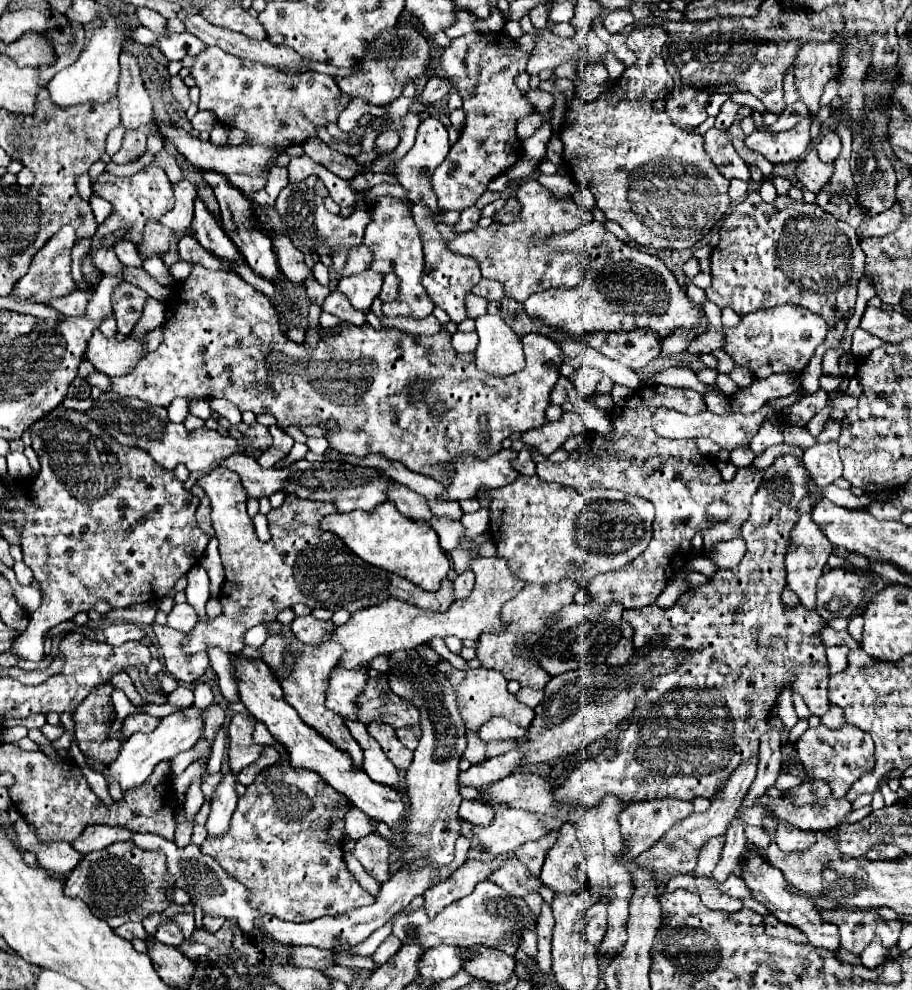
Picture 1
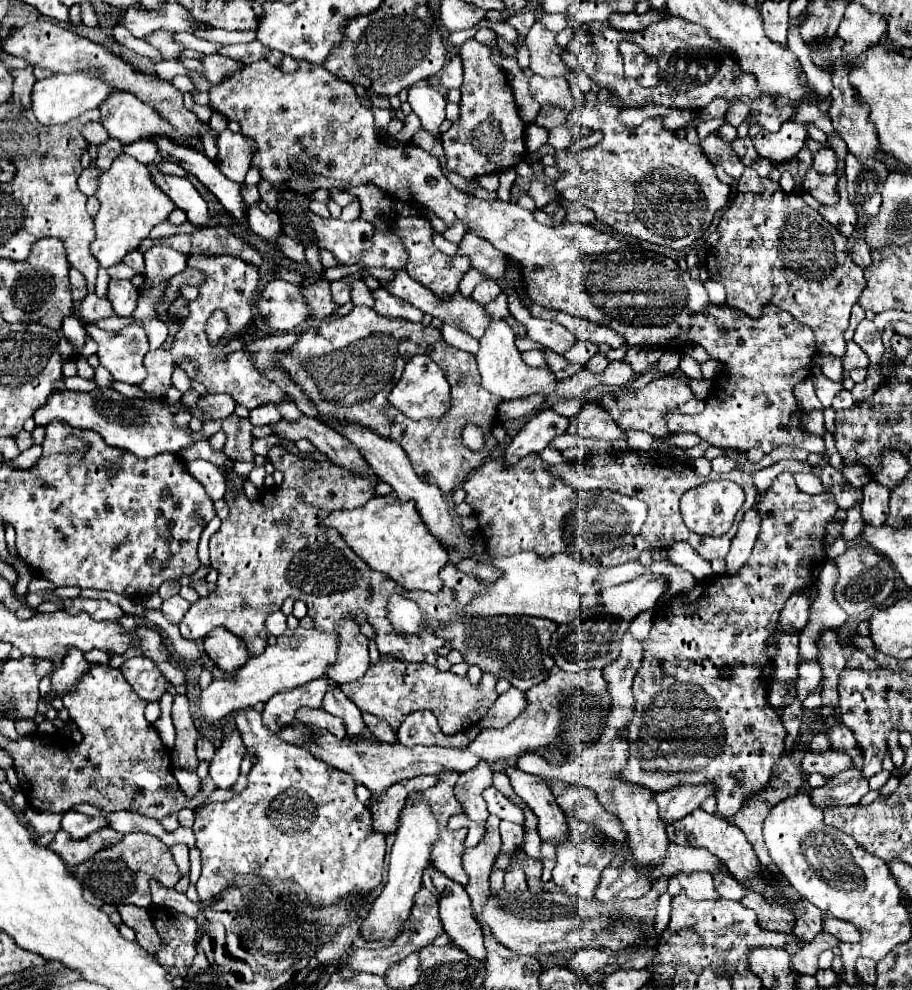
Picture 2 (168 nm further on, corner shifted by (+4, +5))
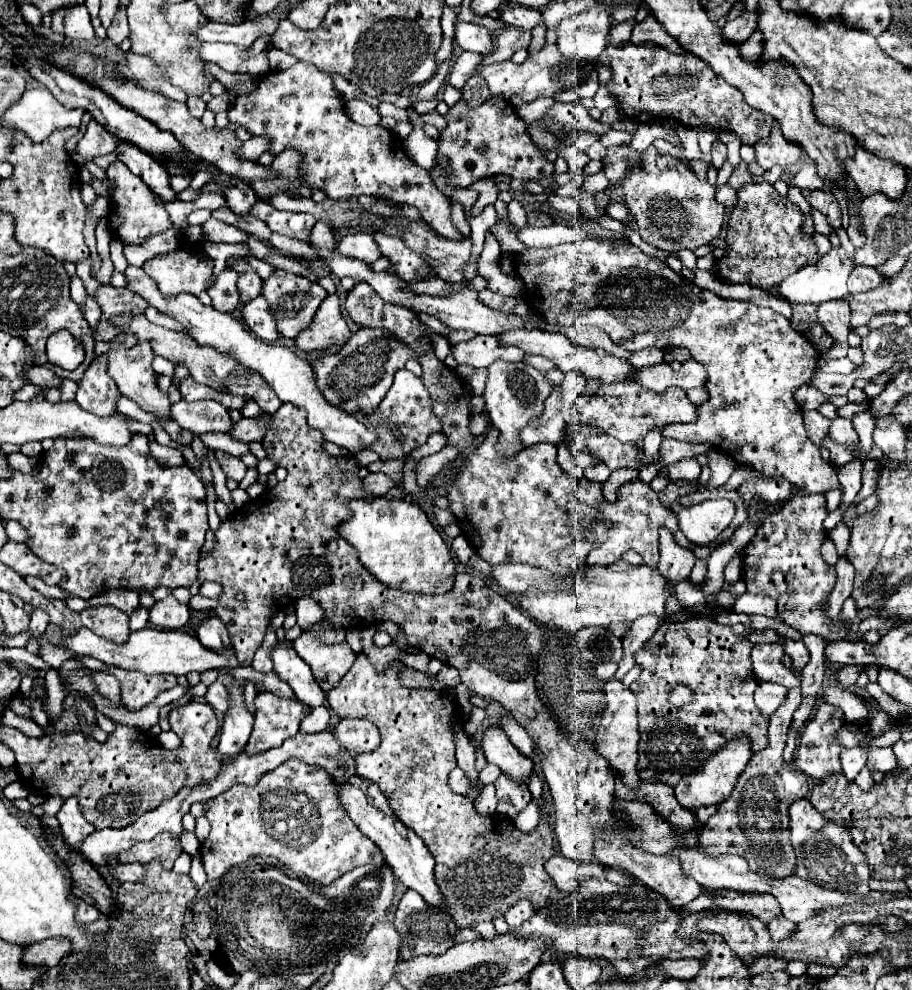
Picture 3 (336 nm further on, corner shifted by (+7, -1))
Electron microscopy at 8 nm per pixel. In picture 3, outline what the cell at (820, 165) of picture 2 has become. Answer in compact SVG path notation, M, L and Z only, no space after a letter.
M809 168L809 170L799 170L793 178L795 186L799 188L811 188L811 190L821 190L825 188L825 180L821 180L821 176L817 176L817 170L815 168Z

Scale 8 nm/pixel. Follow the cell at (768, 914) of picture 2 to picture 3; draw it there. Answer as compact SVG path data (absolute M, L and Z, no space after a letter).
M713 890L711 894L715 896L717 908L759 918L763 924L769 924L769 920L775 920L777 916L781 916L781 908L777 900L769 894L747 894L733 892L733 890Z

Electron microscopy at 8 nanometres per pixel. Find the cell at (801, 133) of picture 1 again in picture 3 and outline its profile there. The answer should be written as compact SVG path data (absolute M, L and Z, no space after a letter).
M775 130L769 138L759 140L755 144L755 156L757 164L763 170L769 170L771 166L789 166L795 164L801 158L801 148L797 144L789 144L785 136L781 136L781 130Z

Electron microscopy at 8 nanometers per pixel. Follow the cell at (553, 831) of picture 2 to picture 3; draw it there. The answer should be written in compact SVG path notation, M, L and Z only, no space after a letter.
M489 728L483 736L481 746L487 762L499 766L499 770L511 780L527 784L529 776L533 774L533 762L515 750L515 746L509 742L501 728Z

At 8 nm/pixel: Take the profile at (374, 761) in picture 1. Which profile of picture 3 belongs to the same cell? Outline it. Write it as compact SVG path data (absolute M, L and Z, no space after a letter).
M289 640L285 642L285 646L277 644L271 652L271 658L275 674L293 688L297 700L311 708L327 706L327 694L319 688L311 668L297 656Z

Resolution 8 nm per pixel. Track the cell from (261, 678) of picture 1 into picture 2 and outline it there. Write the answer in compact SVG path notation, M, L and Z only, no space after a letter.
M214 628L204 638L204 650L218 668L230 674L234 674L250 658L244 642L226 628Z

